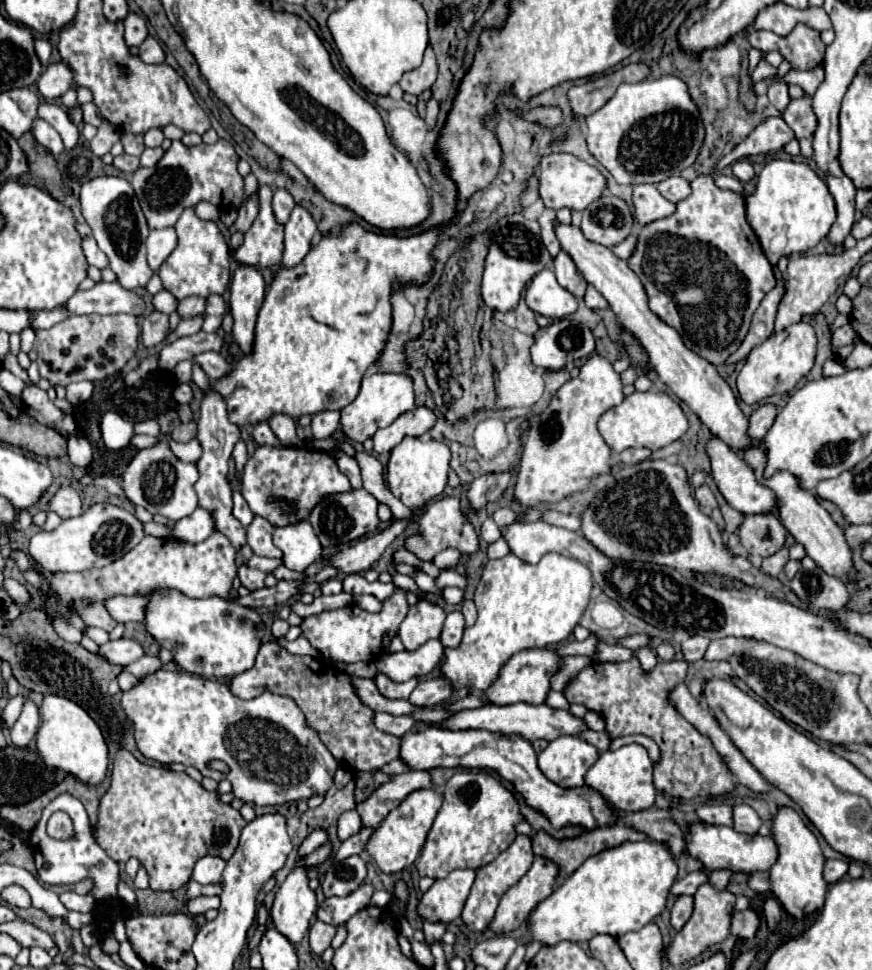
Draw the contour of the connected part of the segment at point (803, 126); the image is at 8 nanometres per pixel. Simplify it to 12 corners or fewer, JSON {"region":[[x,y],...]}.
{"region":[[810,96],[790,100],[782,118],[798,140],[816,130]]}

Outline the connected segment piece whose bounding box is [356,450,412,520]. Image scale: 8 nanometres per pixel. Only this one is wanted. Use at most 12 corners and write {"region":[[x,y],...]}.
{"region":[[356,452],[364,488],[406,520],[406,508],[384,482],[384,468],[370,452]]}

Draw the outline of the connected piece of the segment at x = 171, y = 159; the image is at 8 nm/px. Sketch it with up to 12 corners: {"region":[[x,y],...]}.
{"region":[[174,140],[130,184],[150,228],[202,200],[238,208],[244,180],[228,140]]}

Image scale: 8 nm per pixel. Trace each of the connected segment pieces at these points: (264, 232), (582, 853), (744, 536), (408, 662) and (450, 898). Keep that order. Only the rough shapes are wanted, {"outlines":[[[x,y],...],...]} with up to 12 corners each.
{"outlines":[[[260,186],[258,216],[234,250],[238,264],[280,264],[284,226]],[[614,824],[574,840],[538,832],[536,856],[546,856],[572,874],[586,858],[624,842],[648,840],[632,826]],[[776,514],[744,516],[738,536],[748,554],[766,558],[786,544]],[[428,640],[376,660],[394,682],[424,676],[440,664],[444,646]],[[476,870],[450,872],[422,896],[418,914],[452,922],[462,914]]]}

